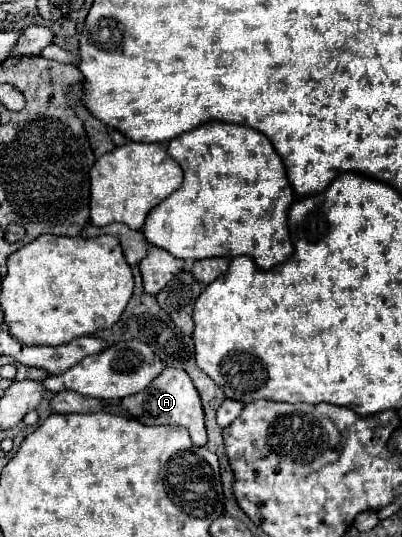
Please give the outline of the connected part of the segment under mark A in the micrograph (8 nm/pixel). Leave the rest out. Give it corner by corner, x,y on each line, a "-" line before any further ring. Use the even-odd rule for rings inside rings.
165,366
161,376
157,376
157,380
153,380
153,384
149,384
149,388
145,388
145,392
139,392
137,396
123,398
121,408
125,412
129,412
133,418
137,418
141,424
147,424
147,426
155,426
155,424
185,426
191,434
193,444
199,444
199,446
207,444
207,432
205,432
205,422
203,422
205,416
203,416
201,398
197,394
191,378
187,376
187,372
181,370
181,368

